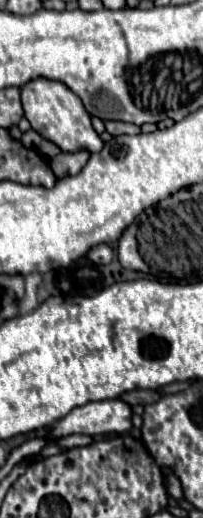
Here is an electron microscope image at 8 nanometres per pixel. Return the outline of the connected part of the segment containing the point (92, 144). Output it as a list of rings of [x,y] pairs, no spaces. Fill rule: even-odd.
[[[33,79],[33,83],[25,83],[25,87],[21,87],[19,91],[25,117],[31,123],[31,127],[37,133],[41,133],[41,137],[57,143],[63,151],[77,149],[87,149],[91,153],[101,151],[104,142],[91,127],[89,113],[85,111],[81,99],[77,99],[77,95],[73,95],[73,91],[65,87],[65,83],[53,83],[51,79]]]

